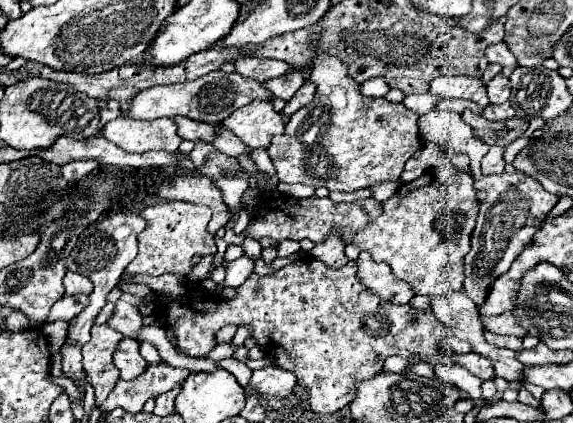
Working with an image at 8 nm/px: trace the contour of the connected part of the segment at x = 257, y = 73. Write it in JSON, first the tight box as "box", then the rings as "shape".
{"box":[236,57,292,83],"shape":[[[248,57],[248,59],[240,59],[240,63],[236,63],[236,73],[244,75],[248,79],[256,79],[260,83],[266,83],[272,77],[282,77],[282,75],[292,73],[292,67],[284,61]]]}

